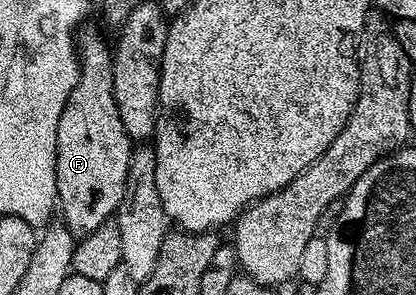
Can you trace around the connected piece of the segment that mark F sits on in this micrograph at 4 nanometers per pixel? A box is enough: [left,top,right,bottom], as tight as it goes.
[56,35,132,237]

